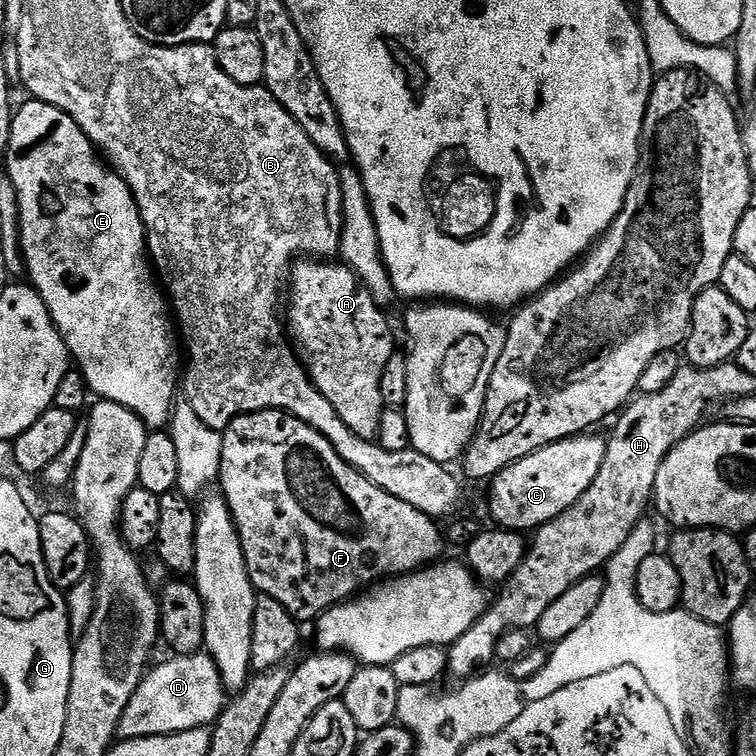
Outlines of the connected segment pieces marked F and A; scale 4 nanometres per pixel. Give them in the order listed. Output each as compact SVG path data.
M273 408L261 412L247 412L234 418L234 422L230 422L230 426L222 433L222 458L220 459L218 487L221 488L219 491L224 501L228 503L232 521L238 530L238 538L242 542L242 554L246 558L252 585L256 587L257 593L274 598L274 602L282 602L282 606L286 606L286 610L297 622L305 622L304 620L315 622L326 609L332 608L335 604L343 604L345 600L355 597L361 590L387 577L389 573L414 572L439 561L443 557L440 555L443 554L444 548L446 549L441 525L436 525L439 523L433 517L422 514L422 510L414 510L414 506L406 506L406 502L394 498L394 494L386 494L386 490L374 486L374 482L365 478L357 468L351 468L340 457L338 450L334 450L329 440L322 434L318 434L318 430L314 430L309 424L302 422L297 416L291 416L288 412L279 412Z
M300 258L290 269L290 291L286 296L286 320L290 325L290 339L299 355L300 363L308 369L312 384L338 410L338 418L358 434L358 438L375 441L378 422L384 413L382 402L382 370L397 351L392 328L384 317L385 309L370 294L368 287L343 262L325 262L320 258Z

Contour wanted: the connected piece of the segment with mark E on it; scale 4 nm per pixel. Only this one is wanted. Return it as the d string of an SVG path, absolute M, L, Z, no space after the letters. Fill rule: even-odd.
M28 98L25 101L21 108L19 105L15 109L12 118L6 171L8 177L14 182L14 190L18 194L20 250L24 253L27 279L30 281L31 287L35 288L36 293L42 298L42 302L46 302L46 306L50 310L50 318L56 324L56 329L62 334L75 367L83 374L84 381L88 384L88 392L92 394L97 392L95 395L101 400L109 400L118 406L126 406L126 410L134 413L149 429L163 429L172 419L172 410L178 399L178 368L176 372L176 360L172 357L174 320L170 315L169 301L166 299L165 293L158 287L157 281L150 271L150 260L146 255L144 223L140 217L134 194L128 183L105 163L96 145L80 129L78 122L74 122L74 118L70 118L70 114L41 100Z

